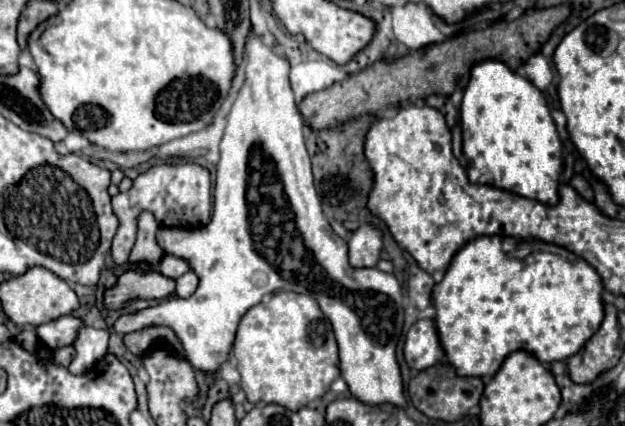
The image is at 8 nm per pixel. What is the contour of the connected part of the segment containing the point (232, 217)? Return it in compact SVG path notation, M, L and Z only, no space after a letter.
M254 29L246 37L246 67L244 85L228 113L224 137L220 141L220 161L216 165L216 187L214 187L214 215L208 225L186 231L158 227L156 241L174 257L182 257L190 263L190 269L200 277L200 285L190 299L172 299L156 307L138 311L134 315L122 315L114 329L122 335L150 327L164 325L174 329L178 335L184 357L192 367L214 373L228 357L234 343L234 335L244 313L258 305L266 293L274 291L294 291L310 295L320 303L322 313L330 319L338 349L340 349L340 371L350 387L350 393L368 405L390 403L394 407L404 407L404 389L400 367L396 361L396 345L402 335L404 309L400 283L394 275L382 273L380 269L352 269L348 263L348 245L340 239L328 219L322 213L320 199L314 189L310 159L304 145L304 121L294 101L294 93L288 81L290 63L286 57L276 55L276 51L264 43L262 35Z

